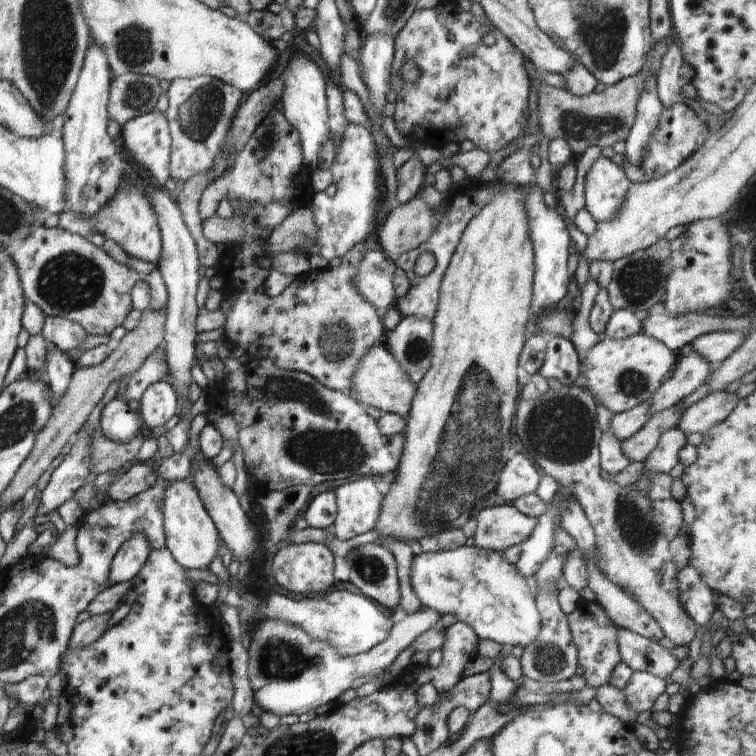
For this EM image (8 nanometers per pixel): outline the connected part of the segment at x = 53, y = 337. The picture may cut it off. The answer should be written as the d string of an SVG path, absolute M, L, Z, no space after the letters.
M45 315L45 318L41 335L47 342L60 348L62 352L80 348L84 344L84 340L88 338L87 331L72 320L48 315Z

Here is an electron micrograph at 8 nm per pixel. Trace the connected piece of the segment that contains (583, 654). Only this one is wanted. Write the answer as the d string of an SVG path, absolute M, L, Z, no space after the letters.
M580 600L578 606L567 615L570 632L578 651L578 664L584 670L582 678L586 686L598 688L610 682L614 666L621 661L618 650L618 627L610 621L606 611L595 601Z

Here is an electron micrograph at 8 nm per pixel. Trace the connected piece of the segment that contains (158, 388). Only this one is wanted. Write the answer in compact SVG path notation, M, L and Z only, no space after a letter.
M162 380L150 384L144 390L140 403L141 419L147 430L155 426L162 428L174 414L178 413L176 390L170 383Z

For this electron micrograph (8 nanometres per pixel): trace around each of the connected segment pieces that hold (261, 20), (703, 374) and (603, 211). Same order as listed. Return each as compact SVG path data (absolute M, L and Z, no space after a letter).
M252 9L250 13L240 17L256 34L260 34L264 40L273 41L280 38L286 31L296 28L293 11L282 9L279 14L271 13L268 9L257 11Z
M690 345L683 347L677 352L671 374L651 397L648 416L682 405L688 395L705 385L704 380L708 378L708 372L710 372L709 362L706 362L696 350L692 350Z
M602 156L587 169L584 180L586 210L597 223L614 218L631 184L622 166Z

